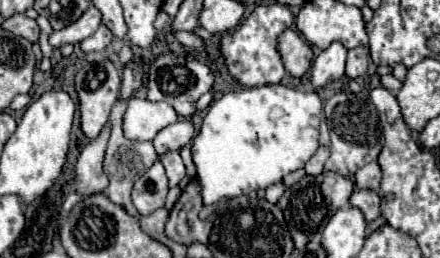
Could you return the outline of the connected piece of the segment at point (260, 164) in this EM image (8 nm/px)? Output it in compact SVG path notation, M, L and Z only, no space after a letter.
M263 85L251 89L239 89L223 95L211 103L197 137L191 143L195 179L201 181L203 205L215 205L221 199L233 199L249 195L251 191L267 189L279 183L285 175L303 169L309 157L319 149L319 121L323 113L323 101L317 93L297 91L285 85Z

